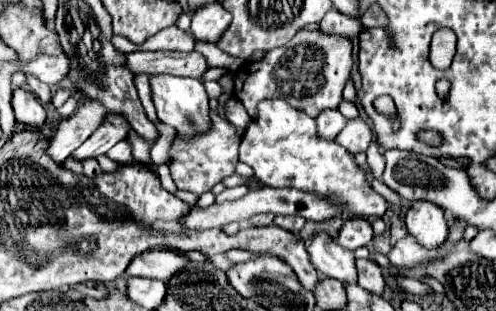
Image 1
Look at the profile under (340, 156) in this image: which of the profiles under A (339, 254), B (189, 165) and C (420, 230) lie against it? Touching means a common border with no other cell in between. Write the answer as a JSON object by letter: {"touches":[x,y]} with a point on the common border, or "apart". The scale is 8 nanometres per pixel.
{"A":"apart","B":{"touches":[238,148]},"C":"apart"}

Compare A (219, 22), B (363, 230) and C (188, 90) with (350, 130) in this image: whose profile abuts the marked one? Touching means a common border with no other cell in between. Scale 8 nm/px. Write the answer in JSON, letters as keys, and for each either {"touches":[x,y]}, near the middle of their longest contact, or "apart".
{"A":"apart","B":"apart","C":"apart"}

